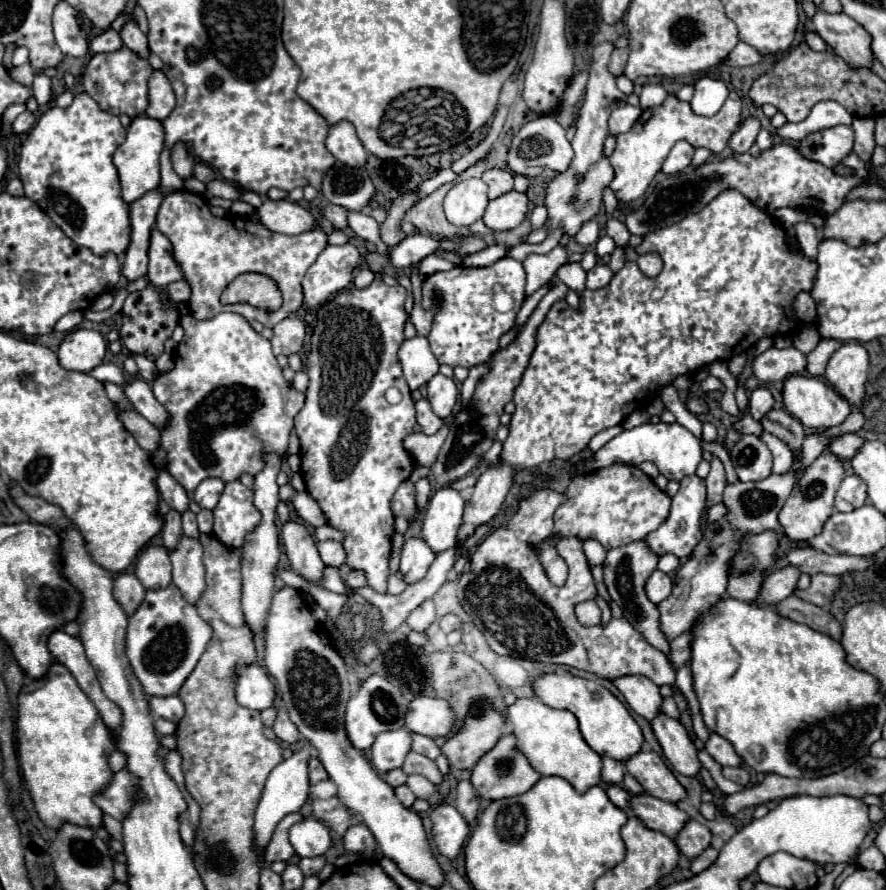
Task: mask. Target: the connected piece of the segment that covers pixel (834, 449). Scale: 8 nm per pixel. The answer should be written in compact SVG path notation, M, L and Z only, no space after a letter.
M841 434L841 436L833 438L827 448L829 448L829 452L835 454L837 458L841 458L841 460L851 460L863 442L865 442L865 440L859 438L859 436L855 436L855 434Z

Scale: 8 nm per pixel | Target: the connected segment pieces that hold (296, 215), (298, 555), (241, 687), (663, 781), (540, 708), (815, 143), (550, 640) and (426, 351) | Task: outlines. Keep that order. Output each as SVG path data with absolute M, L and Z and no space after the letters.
M265 198L263 206L257 208L257 214L265 228L269 228L271 232L289 234L289 236L297 236L301 232L309 232L319 226L315 216L309 210L301 208L297 202L291 202L291 200Z
M291 520L287 524L283 524L281 536L283 536L283 546L285 546L287 558L291 562L291 568L299 576L309 580L311 584L321 584L325 564L319 558L313 536L301 524L291 522Z
M249 664L237 670L237 702L251 710L265 710L273 706L275 686L259 664Z
M637 752L625 760L625 768L647 794L673 804L685 798L685 788L677 782L657 752Z
M519 698L515 704L507 708L507 720L513 724L513 734L517 738L517 750L525 754L529 764L541 774L541 776L561 776L565 778L579 794L589 790L591 786L601 782L601 756L589 748L589 744L583 740L579 722L569 710L555 710L545 706L539 698Z
M837 124L825 132L811 132L797 144L797 152L807 160L815 160L827 168L833 168L853 150L853 130Z
M521 484L521 498L515 514L511 520L493 530L475 550L471 556L471 574L461 574L457 580L457 596L459 602L463 604L465 612L473 618L473 624L485 634L489 646L497 654L505 656L519 656L519 658L529 658L529 660L539 660L545 664L567 664L579 670L593 672L599 678L605 680L615 680L621 676L633 676L641 674L651 678L657 686L669 684L675 686L675 670L671 668L667 656L653 648L635 628L629 620L625 618L611 618L607 626L583 626L579 624L575 616L575 606L585 600L593 600L597 596L597 586L591 576L591 568L585 560L583 542L579 538L563 538L557 536L555 548L557 554L565 560L569 568L569 576L563 586L555 586L547 574L545 568L539 562L539 546L551 538L553 532L553 514L555 510L565 502L563 492L555 492L551 488L533 488L531 484Z
M415 336L405 340L397 356L403 368L403 376L411 390L425 386L439 372L439 362L433 356L425 336Z

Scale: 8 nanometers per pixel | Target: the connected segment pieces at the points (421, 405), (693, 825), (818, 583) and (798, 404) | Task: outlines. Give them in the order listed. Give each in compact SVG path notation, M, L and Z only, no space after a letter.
M425 398L415 402L415 412L417 412L417 424L421 426L421 430L425 434L435 434L443 426L443 420L431 410L431 406Z
M689 820L689 822L685 824L685 828L677 834L675 844L677 844L677 848L679 848L689 860L693 860L693 858L697 858L705 848L709 848L711 838L713 838L713 834L711 834L711 830L709 830L707 826L699 824L699 822L695 822L695 820Z
M817 574L817 576L811 576L811 586L807 590L795 590L795 594L801 598L801 600L807 600L811 604L817 604L817 606L825 606L831 602L831 598L835 596L839 588L839 576L827 576L827 574Z
M797 374L797 376L789 376L783 384L783 406L785 410L795 416L803 426L807 428L817 428L817 430L825 430L825 428L833 428L839 426L847 420L847 416L851 414L851 406L829 386L825 386L819 378L815 376L805 376L805 374Z

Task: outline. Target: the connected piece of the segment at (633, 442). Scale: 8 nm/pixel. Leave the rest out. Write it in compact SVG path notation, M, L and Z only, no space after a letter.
M647 422L647 424L637 426L637 428L623 430L619 436L615 436L611 442L607 442L599 452L595 452L593 458L587 460L585 470L591 472L591 470L599 470L599 468L619 464L619 462L629 464L629 466L637 466L637 464L641 464L645 460L653 462L659 468L659 472L663 476L667 476L669 480L681 480L683 476L695 474L695 468L701 462L699 438L695 438L679 422L673 422L673 424Z

